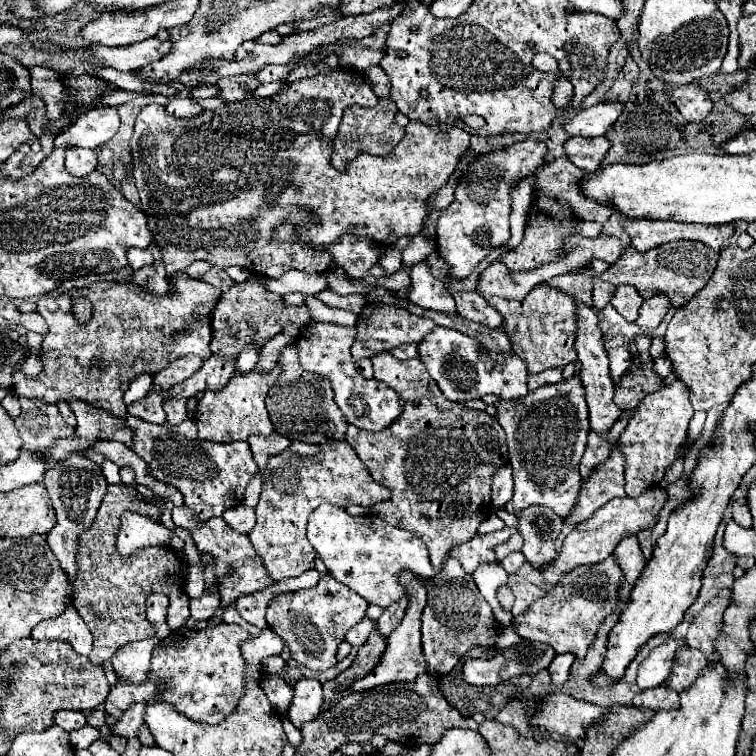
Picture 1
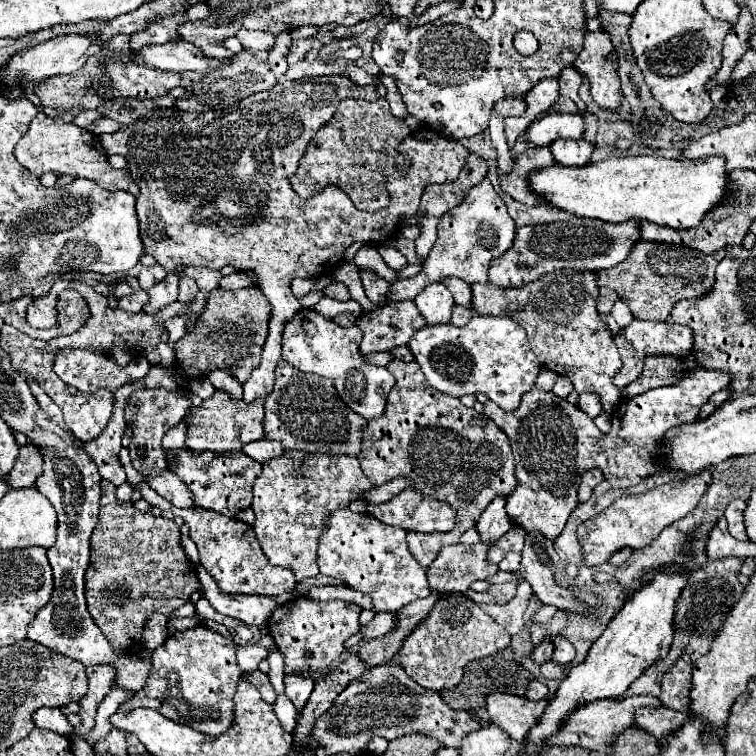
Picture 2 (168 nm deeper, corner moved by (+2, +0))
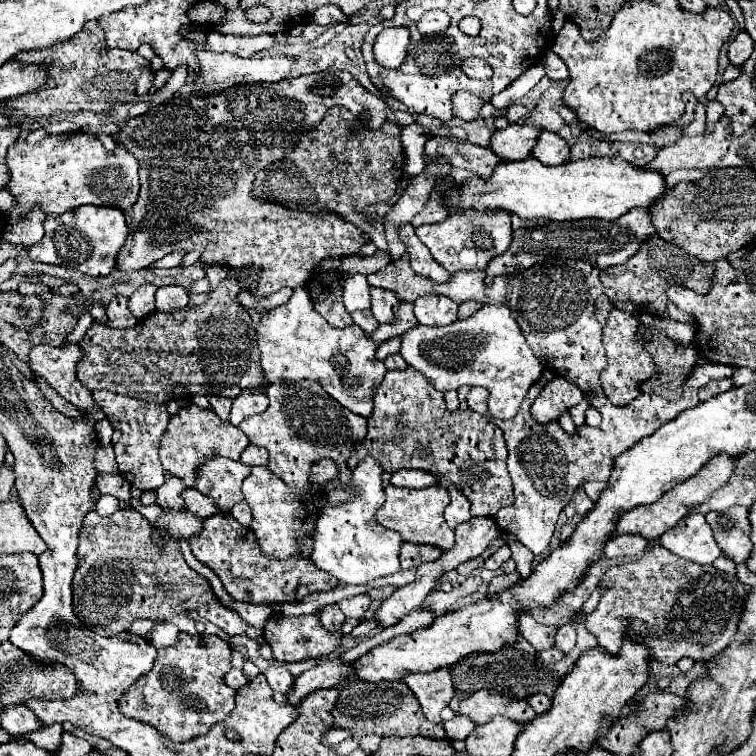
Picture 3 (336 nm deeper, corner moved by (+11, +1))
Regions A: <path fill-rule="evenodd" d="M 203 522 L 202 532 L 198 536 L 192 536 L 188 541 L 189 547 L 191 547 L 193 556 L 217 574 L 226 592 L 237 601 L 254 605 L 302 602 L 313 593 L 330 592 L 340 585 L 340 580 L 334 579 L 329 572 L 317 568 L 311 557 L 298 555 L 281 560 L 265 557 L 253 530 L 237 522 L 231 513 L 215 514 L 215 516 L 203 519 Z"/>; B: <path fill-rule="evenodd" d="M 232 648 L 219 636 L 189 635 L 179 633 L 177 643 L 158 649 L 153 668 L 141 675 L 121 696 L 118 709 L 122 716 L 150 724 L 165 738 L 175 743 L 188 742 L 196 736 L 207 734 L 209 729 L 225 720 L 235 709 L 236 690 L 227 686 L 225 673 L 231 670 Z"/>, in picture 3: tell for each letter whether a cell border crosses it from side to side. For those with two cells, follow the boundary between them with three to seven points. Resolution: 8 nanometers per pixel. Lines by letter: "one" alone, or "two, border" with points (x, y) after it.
A: one
B: one

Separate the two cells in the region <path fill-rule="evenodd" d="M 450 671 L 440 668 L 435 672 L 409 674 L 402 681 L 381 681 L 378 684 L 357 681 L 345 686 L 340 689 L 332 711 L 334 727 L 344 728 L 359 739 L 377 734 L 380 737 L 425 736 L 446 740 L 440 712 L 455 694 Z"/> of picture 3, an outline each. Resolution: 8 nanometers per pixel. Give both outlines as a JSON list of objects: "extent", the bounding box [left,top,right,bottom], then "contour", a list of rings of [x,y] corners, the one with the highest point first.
[{"extent":[402,668,455,725],"contour":[[[440,668],[435,672],[409,674],[402,680],[420,702],[425,718],[433,724],[442,725],[440,712],[455,694],[450,671]]]},{"extent":[332,681,448,740],"contour":[[[357,681],[345,686],[339,691],[332,714],[335,728],[344,728],[359,739],[368,734],[380,737],[425,736],[435,740],[448,738],[442,725],[433,724],[425,718],[420,702],[402,681],[381,681],[378,684]]]}]

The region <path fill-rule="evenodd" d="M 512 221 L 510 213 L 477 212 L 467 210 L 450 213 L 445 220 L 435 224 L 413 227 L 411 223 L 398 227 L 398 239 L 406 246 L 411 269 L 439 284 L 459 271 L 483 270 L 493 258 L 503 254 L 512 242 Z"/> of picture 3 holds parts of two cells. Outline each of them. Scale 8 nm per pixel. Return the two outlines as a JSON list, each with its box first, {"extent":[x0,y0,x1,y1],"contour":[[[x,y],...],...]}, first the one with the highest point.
[{"extent":[416,210,512,274],"contour":[[[467,210],[450,213],[445,220],[416,227],[417,237],[427,246],[434,260],[449,274],[459,271],[483,270],[493,258],[503,254],[512,242],[510,213]]]},{"extent":[398,223,451,284],"contour":[[[411,223],[398,227],[398,239],[401,239],[406,246],[406,253],[409,256],[411,269],[420,276],[425,276],[439,284],[443,284],[451,278],[445,268],[434,260],[427,246],[417,237],[416,227]]]}]

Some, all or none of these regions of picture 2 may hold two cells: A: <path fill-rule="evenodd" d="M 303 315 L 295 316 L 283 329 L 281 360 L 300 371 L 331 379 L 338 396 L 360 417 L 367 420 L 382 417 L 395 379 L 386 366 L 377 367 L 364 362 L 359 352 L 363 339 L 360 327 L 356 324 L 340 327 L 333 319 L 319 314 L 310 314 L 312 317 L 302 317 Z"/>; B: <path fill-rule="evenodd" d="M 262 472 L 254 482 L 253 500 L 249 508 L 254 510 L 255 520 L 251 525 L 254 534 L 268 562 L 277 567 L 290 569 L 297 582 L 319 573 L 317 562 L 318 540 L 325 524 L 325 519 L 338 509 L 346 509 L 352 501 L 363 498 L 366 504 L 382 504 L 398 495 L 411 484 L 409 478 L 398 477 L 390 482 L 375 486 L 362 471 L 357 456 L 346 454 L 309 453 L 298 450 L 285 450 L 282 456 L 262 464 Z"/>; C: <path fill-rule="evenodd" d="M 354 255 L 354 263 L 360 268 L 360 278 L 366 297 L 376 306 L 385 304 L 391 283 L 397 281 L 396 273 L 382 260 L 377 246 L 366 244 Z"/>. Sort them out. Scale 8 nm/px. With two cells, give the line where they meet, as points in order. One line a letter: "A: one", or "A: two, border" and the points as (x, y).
A: one
B: one
C: two, border (360, 268), (371, 268), (390, 283)

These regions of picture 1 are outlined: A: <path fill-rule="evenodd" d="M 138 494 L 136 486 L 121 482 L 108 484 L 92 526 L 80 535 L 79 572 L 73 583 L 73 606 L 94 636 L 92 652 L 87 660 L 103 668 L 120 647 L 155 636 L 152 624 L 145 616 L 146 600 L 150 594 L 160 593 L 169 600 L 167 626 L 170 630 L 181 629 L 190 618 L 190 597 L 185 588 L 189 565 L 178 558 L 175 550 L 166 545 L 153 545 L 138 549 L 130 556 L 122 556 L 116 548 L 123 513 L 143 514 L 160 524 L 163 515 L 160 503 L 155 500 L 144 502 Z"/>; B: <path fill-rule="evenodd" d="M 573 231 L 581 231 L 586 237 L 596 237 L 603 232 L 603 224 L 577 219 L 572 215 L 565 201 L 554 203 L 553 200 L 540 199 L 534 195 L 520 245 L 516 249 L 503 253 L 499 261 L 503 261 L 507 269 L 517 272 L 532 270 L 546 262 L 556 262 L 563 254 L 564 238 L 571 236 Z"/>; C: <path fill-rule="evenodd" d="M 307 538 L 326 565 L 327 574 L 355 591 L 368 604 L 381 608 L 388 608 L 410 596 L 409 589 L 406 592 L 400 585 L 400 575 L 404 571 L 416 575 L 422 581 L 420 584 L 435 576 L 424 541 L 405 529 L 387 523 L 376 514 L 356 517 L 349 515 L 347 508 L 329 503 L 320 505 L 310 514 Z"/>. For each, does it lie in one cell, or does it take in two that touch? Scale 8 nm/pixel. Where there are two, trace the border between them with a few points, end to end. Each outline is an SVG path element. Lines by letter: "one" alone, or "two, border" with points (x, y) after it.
A: one
B: one
C: one

